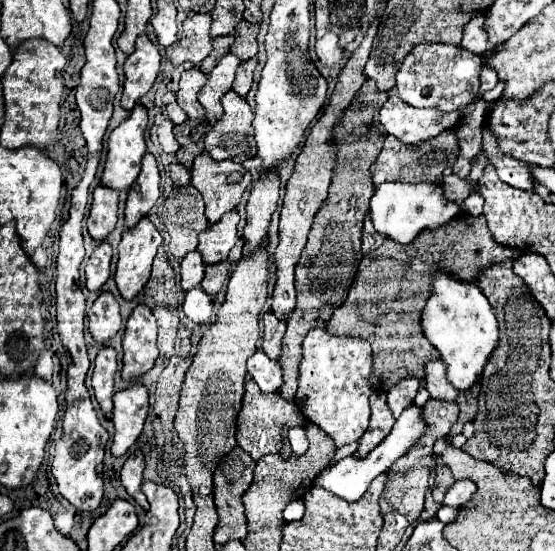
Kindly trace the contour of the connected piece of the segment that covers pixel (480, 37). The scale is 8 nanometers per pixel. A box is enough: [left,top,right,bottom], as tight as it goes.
[460,16,492,56]

